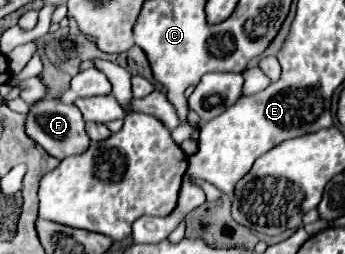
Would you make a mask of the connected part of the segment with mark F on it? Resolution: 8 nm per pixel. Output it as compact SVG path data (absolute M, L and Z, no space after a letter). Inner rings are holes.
M44 99L32 105L26 121L26 133L56 159L66 159L68 155L82 155L90 147L90 137L84 129L82 113L74 105L60 103L58 99Z

